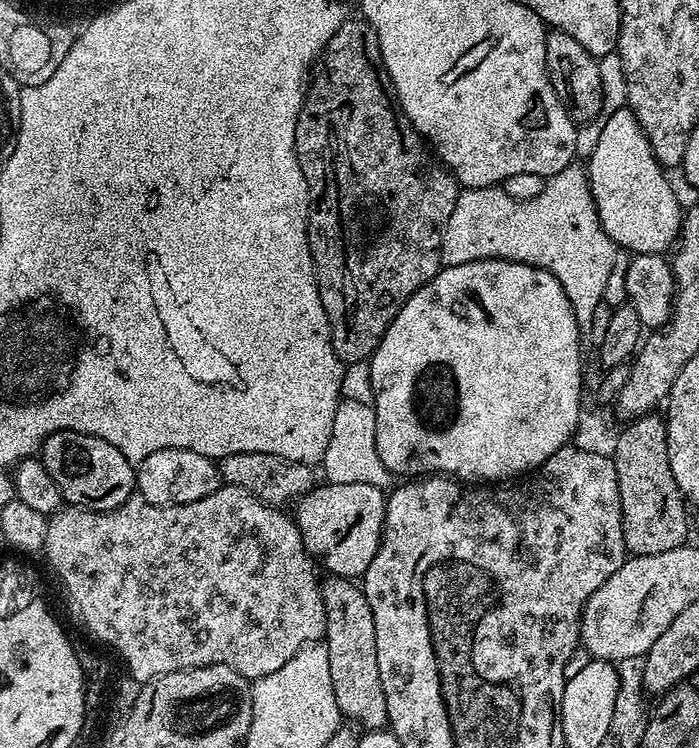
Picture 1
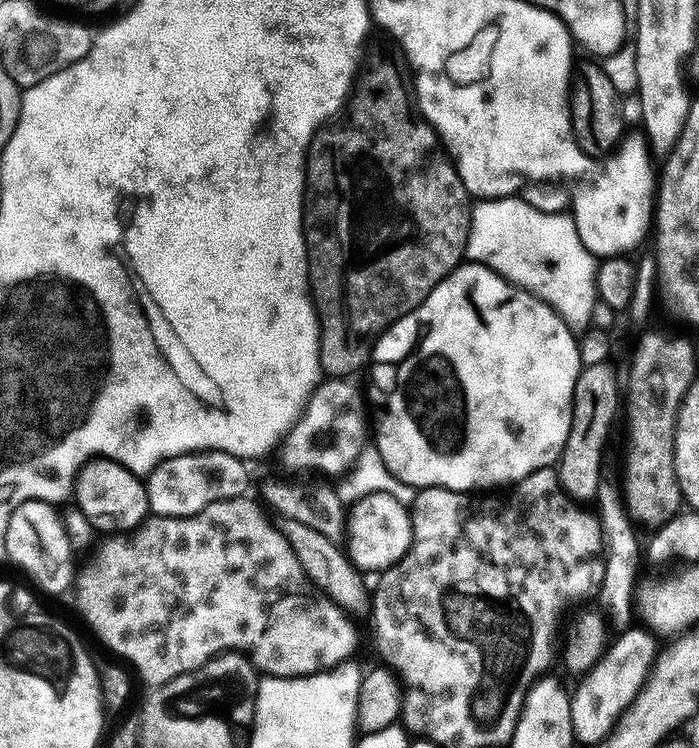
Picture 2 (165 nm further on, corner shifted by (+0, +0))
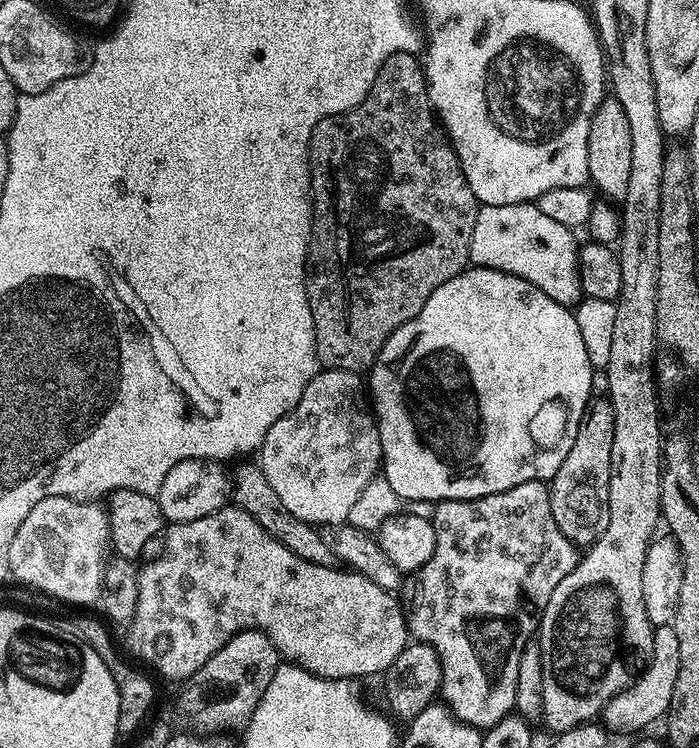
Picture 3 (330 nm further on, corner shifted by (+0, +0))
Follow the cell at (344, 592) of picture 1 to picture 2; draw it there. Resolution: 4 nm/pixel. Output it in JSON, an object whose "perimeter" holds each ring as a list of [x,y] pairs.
{"perimeter":[[[291,522],[285,523],[282,531],[298,558],[301,573],[306,577],[307,583],[309,580],[316,587],[313,589],[319,590],[353,617],[360,616],[363,612],[365,615],[369,611],[370,588],[369,585],[368,588],[364,585],[365,573],[352,565],[347,551],[337,541],[326,538],[326,534],[318,534],[318,530],[310,530],[310,526]]]}

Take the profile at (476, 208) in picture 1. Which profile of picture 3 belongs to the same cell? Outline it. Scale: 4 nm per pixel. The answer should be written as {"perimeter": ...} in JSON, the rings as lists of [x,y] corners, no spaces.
{"perimeter":[[[535,203],[507,204],[506,206],[483,205],[477,211],[474,234],[470,234],[469,261],[477,268],[493,268],[499,272],[510,273],[538,286],[544,294],[550,295],[560,305],[573,307],[582,296],[580,279],[577,272],[578,242],[574,240],[573,229],[562,226],[554,218],[546,218]]]}

